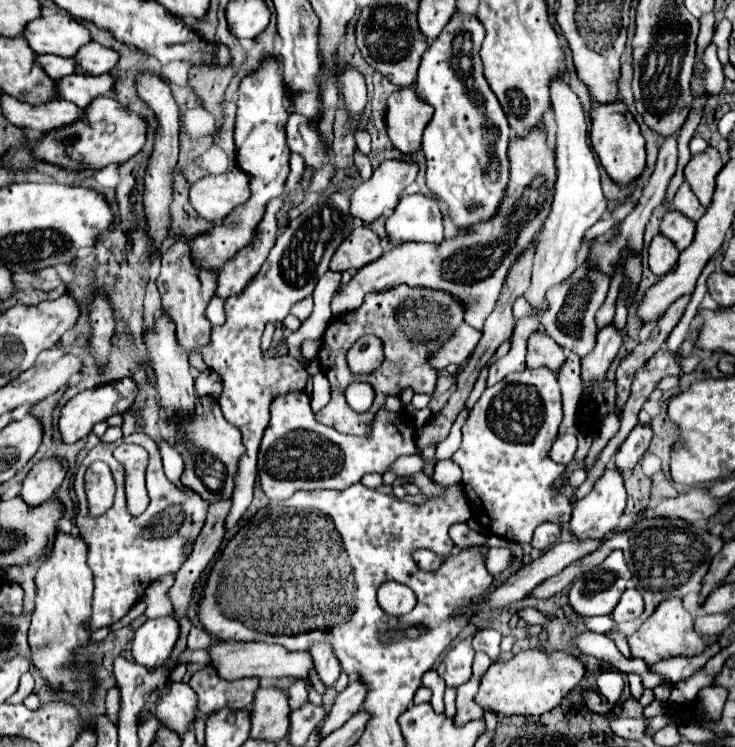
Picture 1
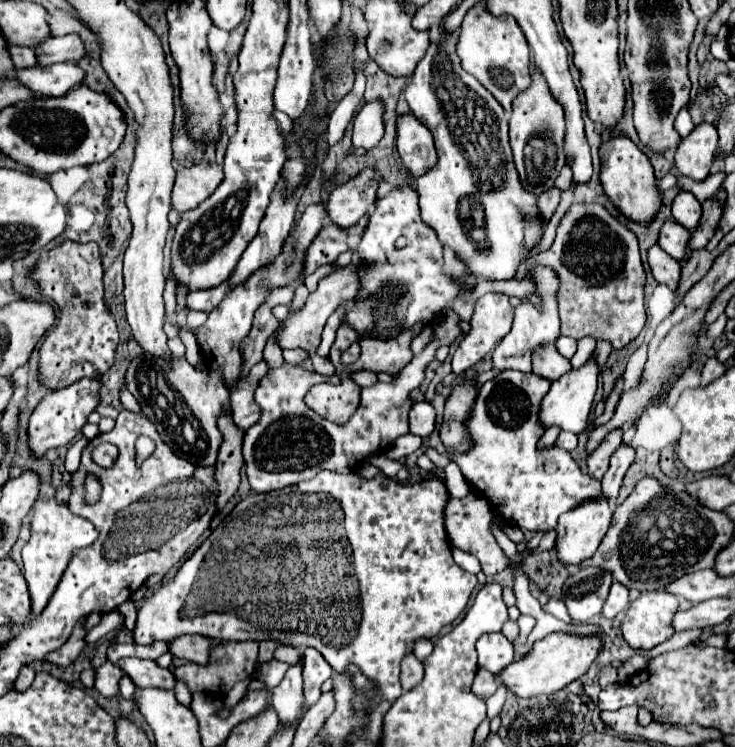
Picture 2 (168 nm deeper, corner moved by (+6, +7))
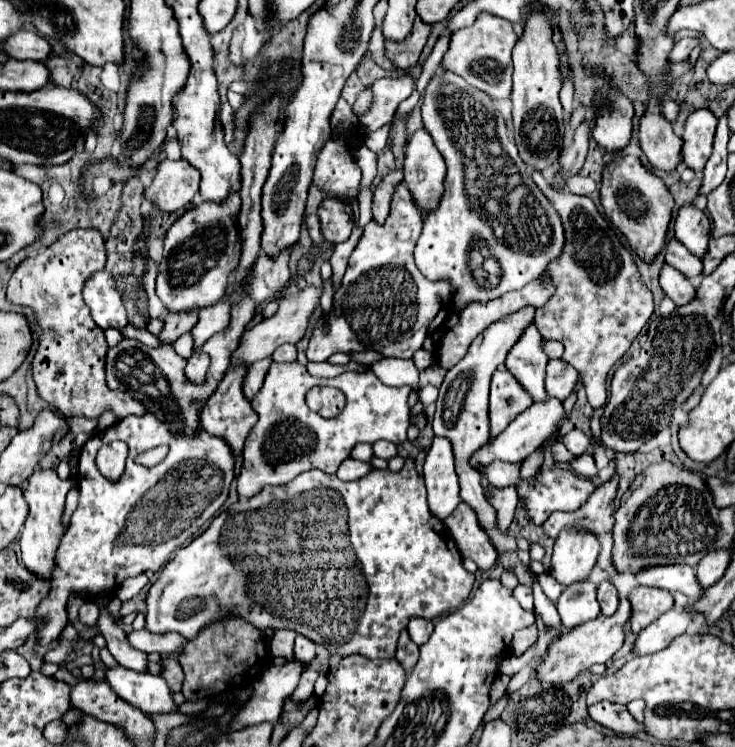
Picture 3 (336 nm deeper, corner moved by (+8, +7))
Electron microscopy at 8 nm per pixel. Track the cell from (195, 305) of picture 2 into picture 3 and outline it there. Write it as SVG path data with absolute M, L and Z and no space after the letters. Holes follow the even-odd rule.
M193 307L189 311L181 311L181 313L167 313L165 327L161 331L161 341L173 343L173 341L177 341L179 335L191 331L197 321L197 313L199 313L199 307Z

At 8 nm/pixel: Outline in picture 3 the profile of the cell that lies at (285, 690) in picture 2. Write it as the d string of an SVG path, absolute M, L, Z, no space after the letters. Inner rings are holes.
M297 635L297 639L295 639L295 649L293 649L293 661L297 661L297 663L301 663L301 665L305 665L305 663L309 663L313 657L315 657L315 643L313 641L309 641L307 637L299 637Z

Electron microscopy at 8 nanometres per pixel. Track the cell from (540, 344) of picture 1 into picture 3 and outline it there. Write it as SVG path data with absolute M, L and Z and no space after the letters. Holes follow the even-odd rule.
M551 359L547 363L547 377L545 377L547 395L557 399L567 399L575 387L577 375L579 375L577 369L567 365L563 359Z

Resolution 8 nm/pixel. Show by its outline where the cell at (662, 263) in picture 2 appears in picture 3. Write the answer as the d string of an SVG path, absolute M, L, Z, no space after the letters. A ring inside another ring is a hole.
M667 263L661 267L659 285L665 291L665 295L675 301L677 307L695 297L695 289L693 289L691 281L687 277L683 277L683 273L679 273L675 267L671 267Z

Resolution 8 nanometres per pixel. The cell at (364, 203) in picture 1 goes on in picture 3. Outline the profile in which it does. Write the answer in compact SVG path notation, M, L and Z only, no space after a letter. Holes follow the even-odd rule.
M329 197L319 205L319 219L321 219L321 233L325 241L339 243L345 241L353 231L353 209L349 201L339 197Z

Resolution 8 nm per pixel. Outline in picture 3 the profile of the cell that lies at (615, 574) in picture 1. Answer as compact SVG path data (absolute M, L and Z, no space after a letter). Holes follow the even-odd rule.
M585 579L565 587L557 601L557 609L565 629L573 629L573 625L581 625L589 619L595 619L599 615L597 585Z

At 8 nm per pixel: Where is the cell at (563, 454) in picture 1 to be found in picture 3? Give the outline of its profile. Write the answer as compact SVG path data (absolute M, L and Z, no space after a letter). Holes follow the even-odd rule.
M579 429L569 431L561 441L563 441L563 445L565 445L571 453L575 453L575 455L583 455L583 453L589 449L589 445L591 445L591 439L589 439L583 431L579 431Z

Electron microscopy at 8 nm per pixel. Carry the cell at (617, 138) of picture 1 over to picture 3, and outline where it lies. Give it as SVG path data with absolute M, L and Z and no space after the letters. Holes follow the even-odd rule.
M623 155L615 159L617 165L605 165L603 169L603 183L601 183L601 205L605 209L605 215L611 219L611 223L627 237L631 249L643 257L645 261L653 261L653 257L659 253L665 233L671 221L673 211L673 197L665 183L649 173L639 157Z

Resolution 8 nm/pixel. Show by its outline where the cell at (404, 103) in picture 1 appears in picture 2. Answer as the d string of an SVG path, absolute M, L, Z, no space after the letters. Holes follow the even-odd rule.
M413 115L397 119L397 151L405 169L419 177L437 163L437 151L429 129Z

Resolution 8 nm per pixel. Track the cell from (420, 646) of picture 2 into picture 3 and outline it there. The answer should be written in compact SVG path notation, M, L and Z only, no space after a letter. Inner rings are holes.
M413 617L409 621L407 631L409 631L409 637L411 637L411 641L415 645L423 645L423 643L429 641L429 637L433 633L433 623L431 621L425 621L425 619L419 619L419 617Z

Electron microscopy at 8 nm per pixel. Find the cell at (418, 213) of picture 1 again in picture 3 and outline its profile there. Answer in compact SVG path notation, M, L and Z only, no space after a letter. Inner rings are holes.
M397 185L391 197L391 211L385 219L385 223L369 221L363 227L363 235L353 249L349 257L349 267L343 277L341 289L337 291L333 299L333 313L329 317L329 333L323 333L323 323L319 321L317 329L311 335L309 347L307 347L307 359L309 361L325 361L329 355L341 351L341 353L353 353L353 351L379 351L383 357L401 357L411 359L417 349L423 347L423 341L427 335L433 335L441 323L449 317L453 309L453 291L449 281L433 283L417 269L413 259L413 249L419 239L419 233L423 229L423 215L417 209L409 189L405 185Z

